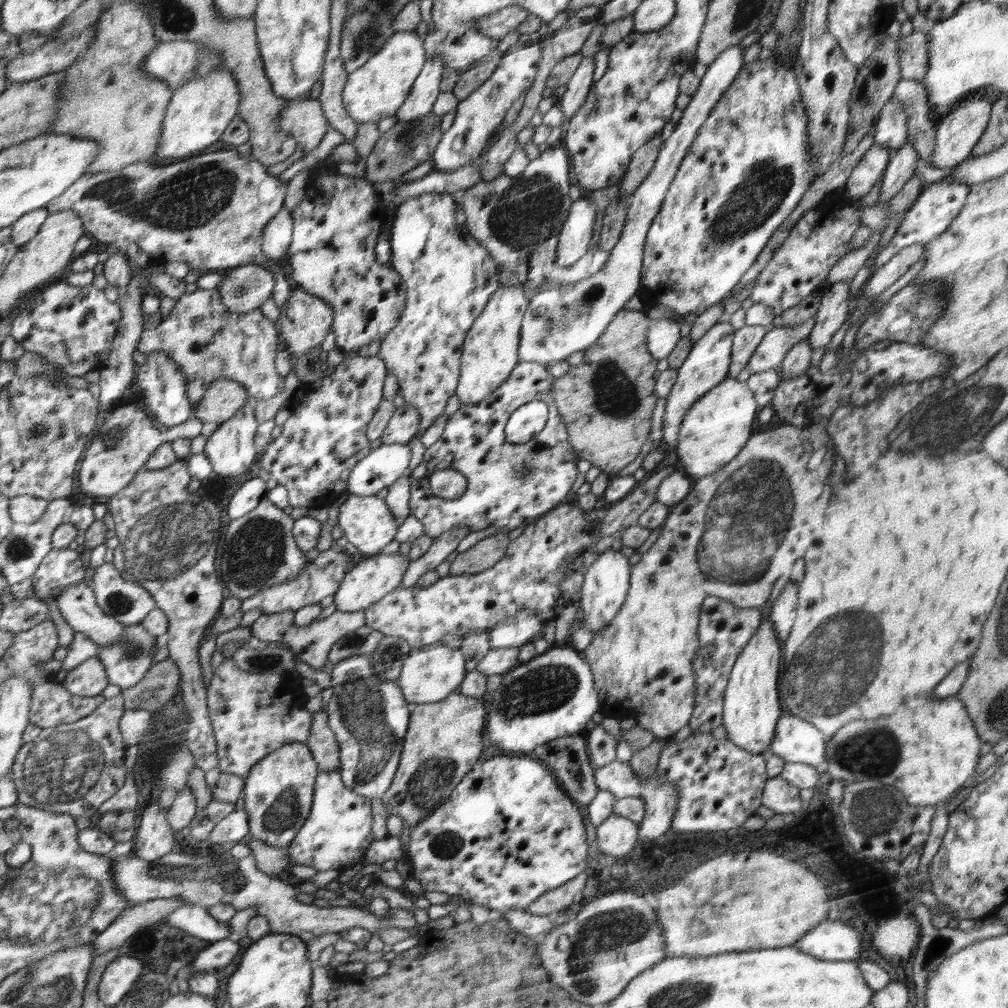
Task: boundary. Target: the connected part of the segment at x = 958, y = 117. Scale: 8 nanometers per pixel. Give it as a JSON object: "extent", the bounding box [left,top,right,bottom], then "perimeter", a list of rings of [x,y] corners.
{"extent":[931,97,993,168],"perimeter":[[[978,97],[957,106],[956,110],[953,110],[940,122],[940,125],[936,128],[936,144],[931,160],[933,168],[956,167],[962,161],[971,157],[972,149],[975,148],[985,130],[987,130],[988,122],[991,119],[992,106],[993,102],[988,97]]]}

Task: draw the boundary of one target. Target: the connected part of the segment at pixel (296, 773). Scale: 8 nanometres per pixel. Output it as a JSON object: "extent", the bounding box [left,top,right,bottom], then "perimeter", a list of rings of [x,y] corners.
{"extent":[243,742,318,847],"perimeter":[[[286,742],[256,764],[243,786],[249,836],[270,846],[288,847],[310,817],[318,767],[312,750],[303,742]]]}

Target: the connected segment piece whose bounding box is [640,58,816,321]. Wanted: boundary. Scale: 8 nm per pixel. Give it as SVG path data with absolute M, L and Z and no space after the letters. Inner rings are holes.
M775 59L757 60L744 64L740 73L736 76L735 82L732 82L727 93L720 98L718 105L711 110L711 117L703 123L699 130L699 135L691 145L687 156L684 157L674 180L671 182L670 192L667 194L666 201L660 209L659 214L652 221L651 228L647 233L647 242L643 253L643 281L640 282L641 288L650 288L659 290L659 298L655 306L665 306L667 310L675 312L675 318L684 320L688 314L702 314L708 307L722 301L731 290L738 284L746 270L754 264L758 254L766 246L772 233L784 222L784 219L795 209L802 196L814 184L815 174L813 168L815 162L811 158L811 150L807 141L806 131L808 129L808 115L802 104L802 93L800 85L794 78L794 72Z

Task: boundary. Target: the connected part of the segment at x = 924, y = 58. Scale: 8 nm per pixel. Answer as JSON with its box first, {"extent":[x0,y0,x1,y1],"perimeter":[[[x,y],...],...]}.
{"extent":[898,32,929,81],"perimeter":[[[913,32],[909,36],[900,37],[898,48],[898,66],[900,66],[900,78],[902,80],[922,81],[928,71],[928,52],[926,52],[929,38],[922,32]]]}

